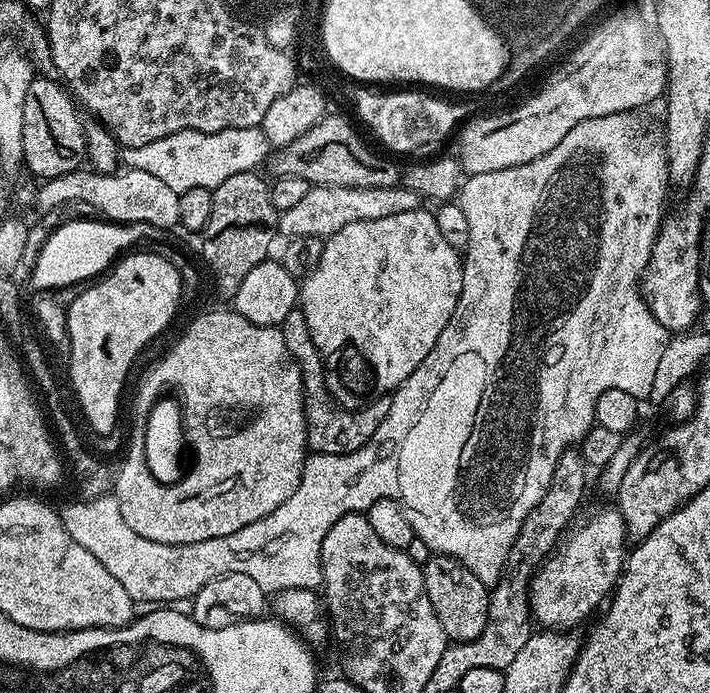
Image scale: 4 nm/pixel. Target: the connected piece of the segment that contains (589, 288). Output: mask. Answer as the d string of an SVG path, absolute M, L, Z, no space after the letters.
M635 111L616 112L606 117L590 118L574 126L558 146L540 158L535 158L525 165L514 166L510 169L494 170L490 173L469 175L461 183L458 191L458 203L466 214L469 227L469 240L466 251L462 256L464 269L462 270L462 294L456 297L454 310L448 317L446 326L438 334L438 342L432 344L430 354L422 358L422 366L406 378L395 392L391 393L392 405L390 414L382 418L382 426L374 430L372 440L366 442L358 450L350 454L322 454L321 452L309 455L304 461L302 478L298 482L298 490L278 506L266 518L258 522L250 522L250 526L242 526L234 534L226 534L222 538L206 538L206 542L193 544L163 544L150 542L150 538L142 538L142 534L134 534L130 526L122 518L122 510L118 510L115 495L96 497L93 500L73 499L73 504L62 508L62 519L70 538L78 542L78 546L86 546L118 582L126 589L126 594L135 602L150 602L154 606L171 602L174 598L191 600L206 582L215 576L224 576L228 572L246 574L262 586L266 594L275 594L294 590L295 588L319 589L322 584L322 538L330 534L330 526L338 522L351 512L367 513L379 499L394 499L404 509L405 516L413 527L415 535L426 546L430 546L433 553L441 556L453 556L460 560L479 580L486 585L497 584L504 575L504 567L508 561L510 550L514 546L514 538L518 538L518 530L522 530L522 522L526 522L526 514L542 502L550 482L554 478L554 466L562 454L569 451L587 434L596 424L596 403L606 390L626 390L626 394L637 398L648 398L651 394L654 374L657 373L658 362L661 361L662 352L666 348L670 333L654 318L642 295L641 280L644 267L652 253L656 235L660 232L660 222L665 215L664 199L668 196L670 181L668 179L668 153L664 151L663 143L643 144L636 140Z

